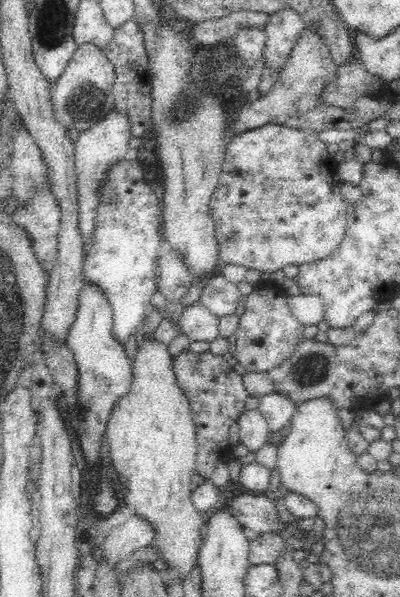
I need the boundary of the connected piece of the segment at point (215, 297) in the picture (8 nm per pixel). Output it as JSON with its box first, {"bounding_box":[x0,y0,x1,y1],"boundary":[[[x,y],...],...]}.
{"bounding_box":[199,275,241,318],"boundary":[[[222,275],[208,277],[207,281],[199,302],[220,318],[224,315],[237,315],[239,313],[237,306],[241,297],[237,285]]]}

